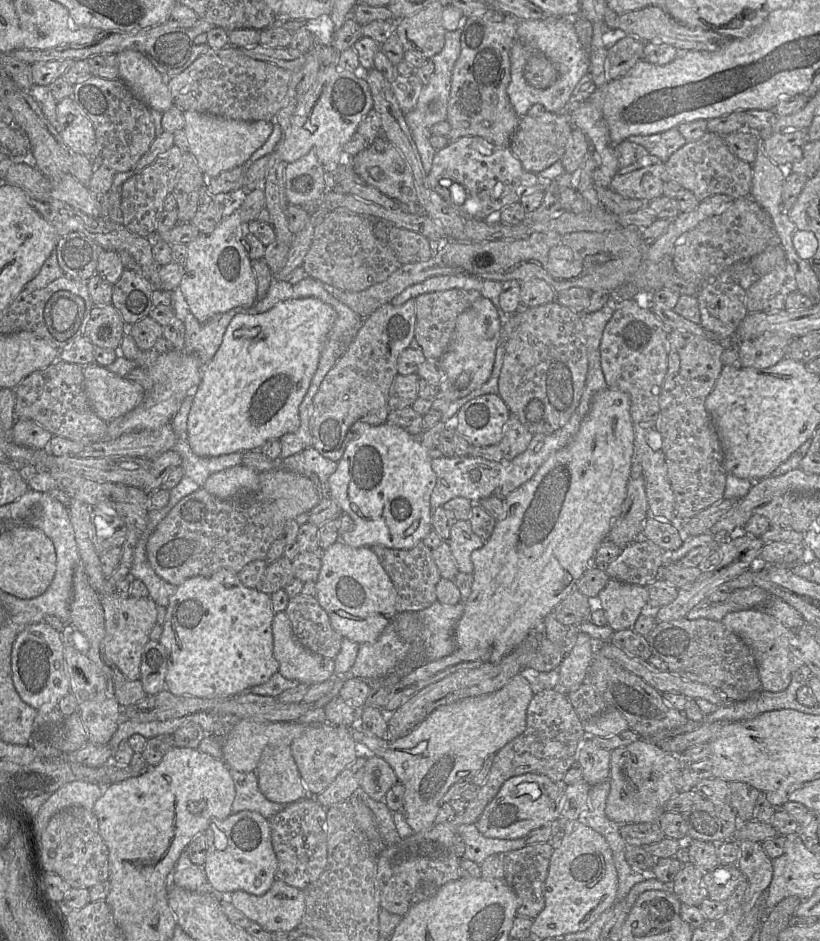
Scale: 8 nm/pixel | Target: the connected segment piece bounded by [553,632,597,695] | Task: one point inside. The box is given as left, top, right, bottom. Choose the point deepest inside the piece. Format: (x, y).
(572, 671)

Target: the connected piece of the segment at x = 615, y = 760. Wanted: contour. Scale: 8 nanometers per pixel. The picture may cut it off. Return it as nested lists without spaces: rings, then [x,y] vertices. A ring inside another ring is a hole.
[[[645,739],[610,752],[610,791],[606,799],[606,816],[619,825],[658,822],[665,813],[666,802],[676,793],[683,793],[678,792],[675,786],[675,778],[682,769],[679,756],[666,753]]]

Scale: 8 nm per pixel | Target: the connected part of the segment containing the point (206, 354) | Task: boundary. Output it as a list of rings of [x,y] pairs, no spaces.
[[[236,307],[201,323],[189,312],[183,320],[185,326],[183,351],[198,359],[201,367],[204,367],[215,356],[227,326],[238,313],[247,314],[247,309]]]

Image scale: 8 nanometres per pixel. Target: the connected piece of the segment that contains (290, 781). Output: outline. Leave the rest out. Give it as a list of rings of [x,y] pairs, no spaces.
[[[290,746],[267,747],[255,773],[261,793],[271,802],[289,805],[309,795]]]

